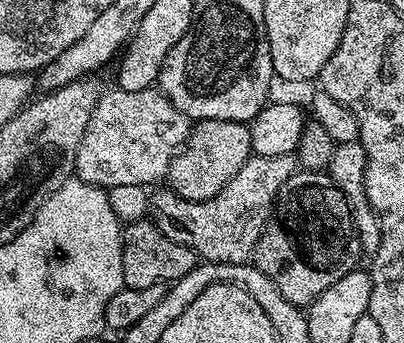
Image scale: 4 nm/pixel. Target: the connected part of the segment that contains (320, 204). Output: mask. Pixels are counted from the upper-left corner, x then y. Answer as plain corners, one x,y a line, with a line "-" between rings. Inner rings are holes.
300,169
282,185
251,262
278,285
278,293
286,301
304,309
334,281
342,281
346,273
357,270
356,258
361,255
348,198
332,182
331,175

